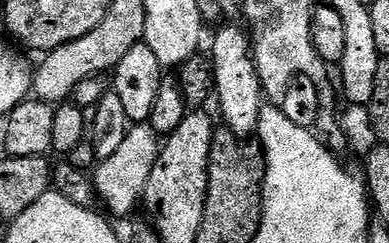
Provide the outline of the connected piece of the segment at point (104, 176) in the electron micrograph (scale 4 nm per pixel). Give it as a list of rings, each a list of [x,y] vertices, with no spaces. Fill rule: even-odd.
[[[148,123],[133,124],[126,131],[123,142],[116,144],[112,151],[113,153],[102,164],[100,161],[96,165],[91,176],[91,187],[96,199],[100,203],[101,200],[105,203],[104,211],[110,217],[125,216],[136,204],[138,207],[142,203],[147,178],[151,178],[151,170],[155,170],[157,155],[161,153],[161,144],[157,133],[149,127]]]

